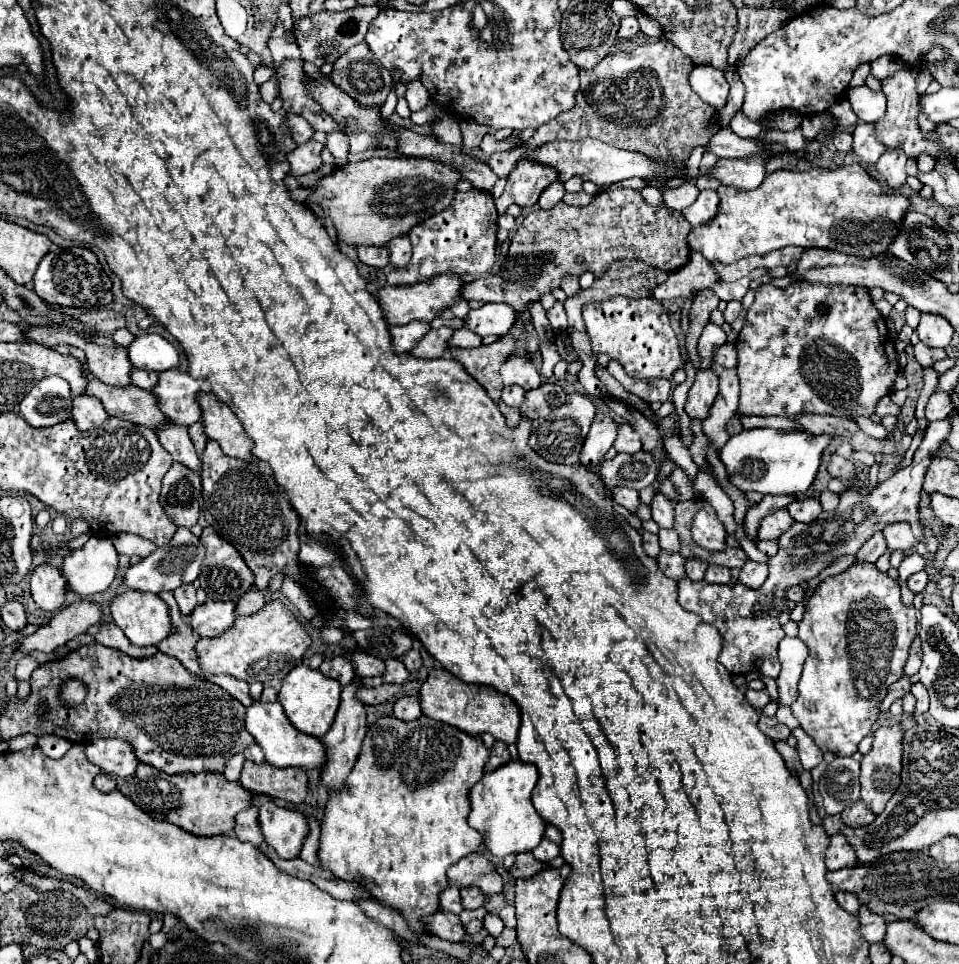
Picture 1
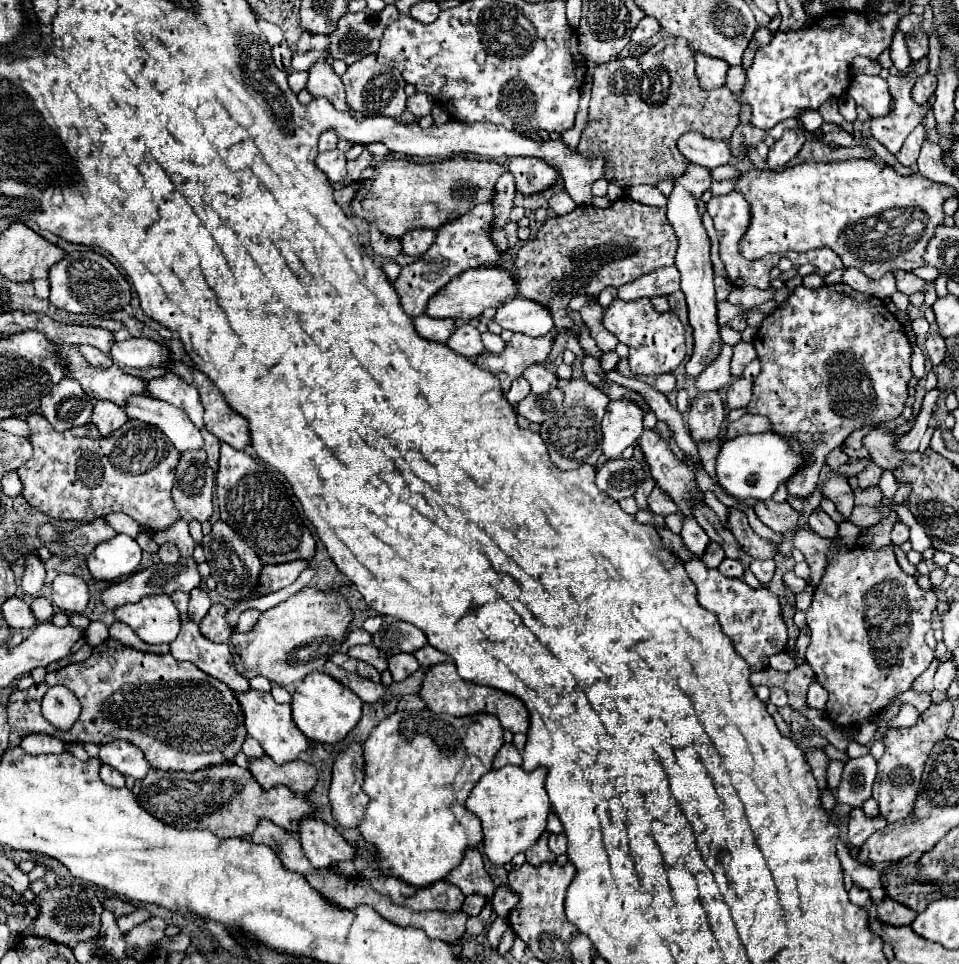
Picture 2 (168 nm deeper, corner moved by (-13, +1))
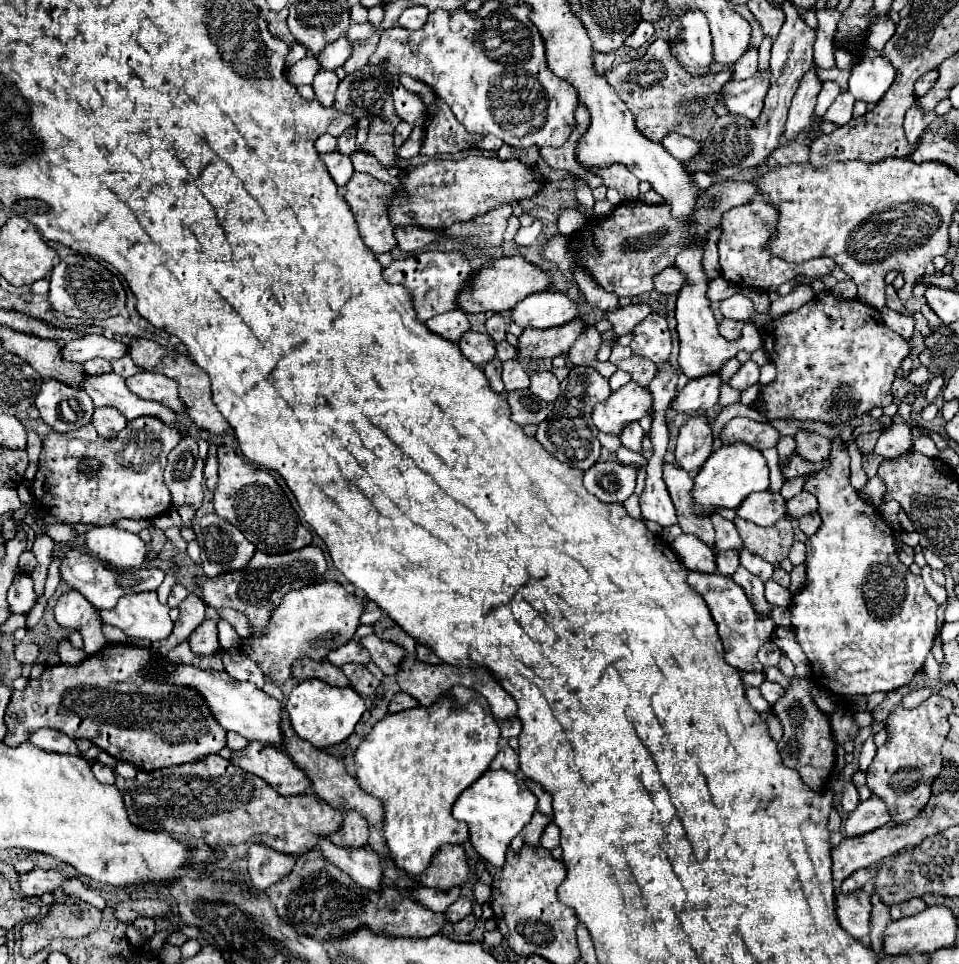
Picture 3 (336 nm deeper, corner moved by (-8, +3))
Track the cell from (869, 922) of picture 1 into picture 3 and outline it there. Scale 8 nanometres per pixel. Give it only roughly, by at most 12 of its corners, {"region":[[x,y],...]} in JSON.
{"region":[[919,898],[891,906],[891,920],[915,916],[927,908]]}

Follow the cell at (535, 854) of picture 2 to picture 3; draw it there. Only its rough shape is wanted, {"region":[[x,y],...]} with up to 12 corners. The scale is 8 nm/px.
{"region":[[539,810],[521,832],[523,842],[539,846],[545,826],[551,822]]}

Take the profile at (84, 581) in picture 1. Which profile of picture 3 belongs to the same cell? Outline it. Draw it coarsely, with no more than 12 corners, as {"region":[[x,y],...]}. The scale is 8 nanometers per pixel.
{"region":[[91,526],[89,552],[111,566],[139,568],[145,542],[123,528]]}

